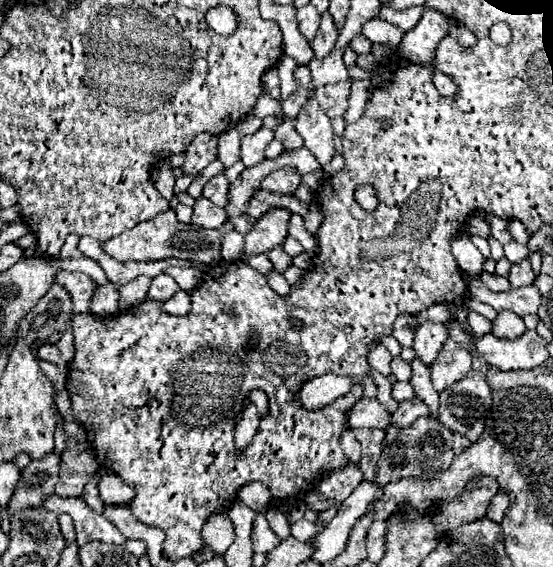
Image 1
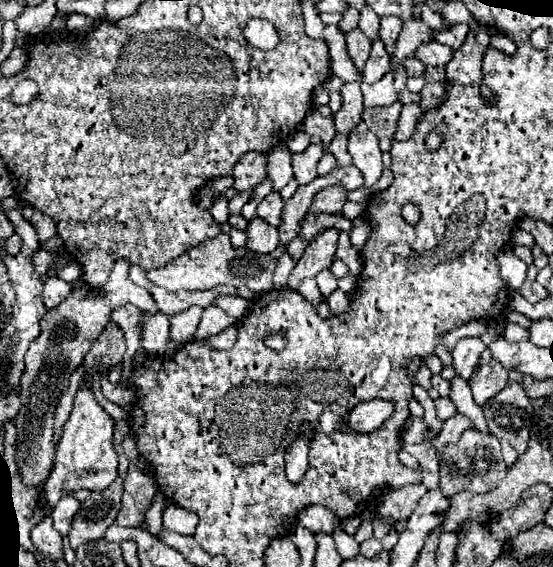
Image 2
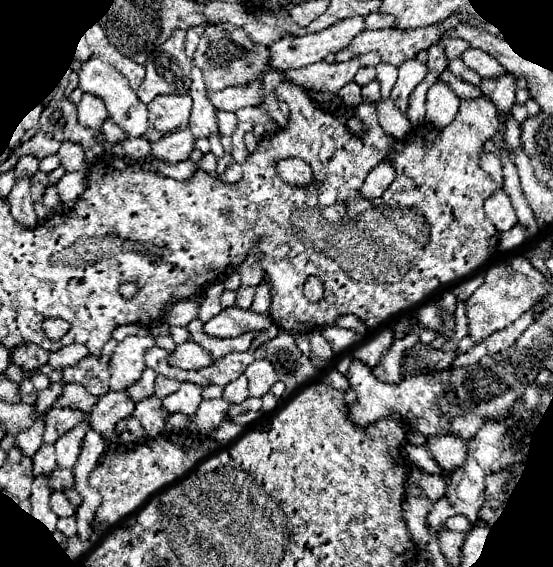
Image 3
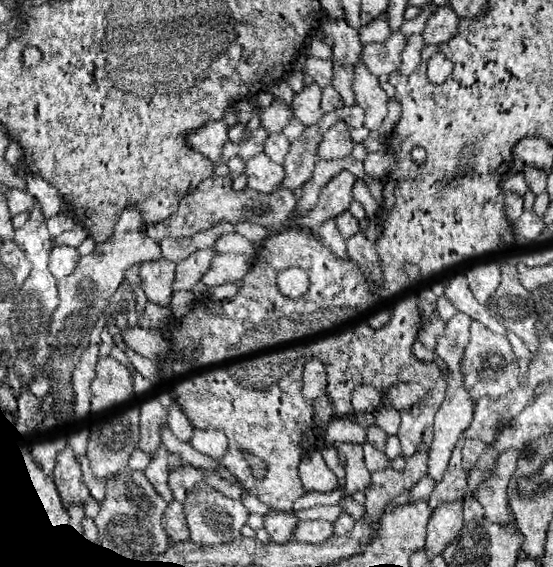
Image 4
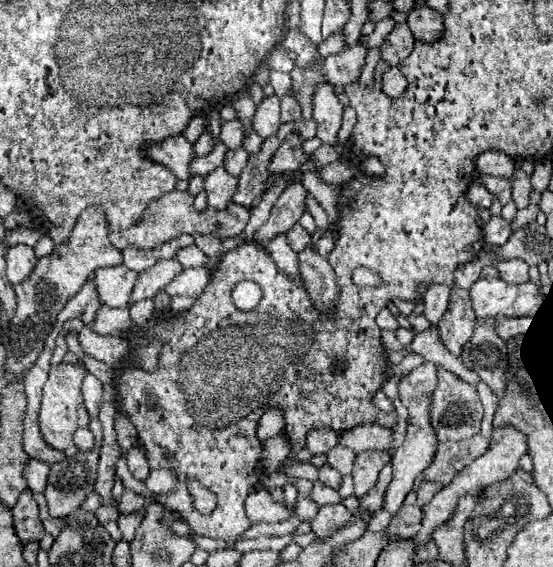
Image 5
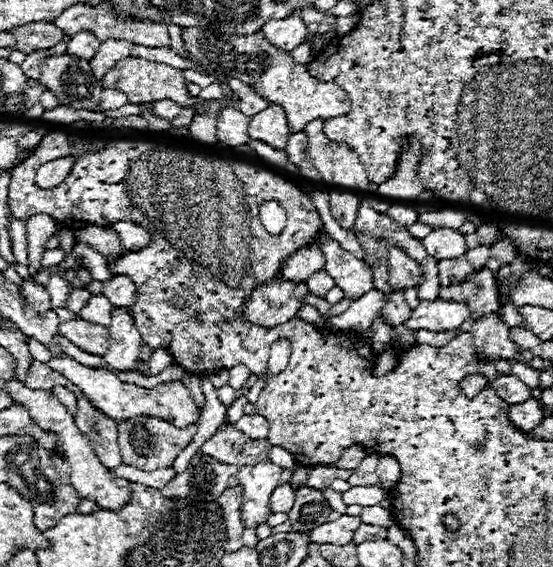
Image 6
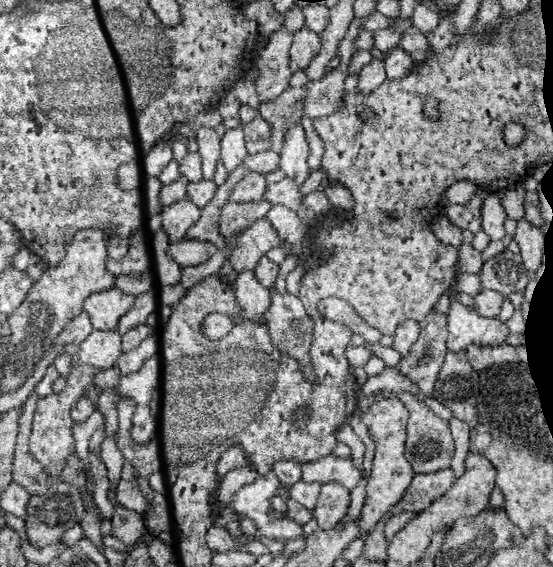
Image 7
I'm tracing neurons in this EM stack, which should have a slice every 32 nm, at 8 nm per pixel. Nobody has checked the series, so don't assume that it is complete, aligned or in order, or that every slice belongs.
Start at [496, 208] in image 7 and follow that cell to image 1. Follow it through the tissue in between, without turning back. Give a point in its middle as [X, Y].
[515, 253]

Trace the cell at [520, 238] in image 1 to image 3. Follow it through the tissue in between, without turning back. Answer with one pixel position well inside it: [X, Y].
[4, 184]

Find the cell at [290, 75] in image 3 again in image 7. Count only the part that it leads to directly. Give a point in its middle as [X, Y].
[335, 500]

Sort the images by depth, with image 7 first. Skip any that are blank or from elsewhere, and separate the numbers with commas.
7, 6, 5, 4, 3, 2, 1

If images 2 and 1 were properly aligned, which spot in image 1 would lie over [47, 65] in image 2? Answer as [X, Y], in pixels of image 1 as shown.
[21, 23]

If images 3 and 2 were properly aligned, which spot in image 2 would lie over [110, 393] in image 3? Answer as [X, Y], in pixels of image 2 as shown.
[358, 119]

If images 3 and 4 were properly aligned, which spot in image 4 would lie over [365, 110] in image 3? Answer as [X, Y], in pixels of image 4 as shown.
[369, 418]

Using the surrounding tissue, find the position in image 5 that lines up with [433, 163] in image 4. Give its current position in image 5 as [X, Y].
[391, 174]

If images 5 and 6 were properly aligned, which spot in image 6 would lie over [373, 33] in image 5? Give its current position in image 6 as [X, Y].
[523, 363]

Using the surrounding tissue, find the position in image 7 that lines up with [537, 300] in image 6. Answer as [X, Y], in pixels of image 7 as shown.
[286, 53]

